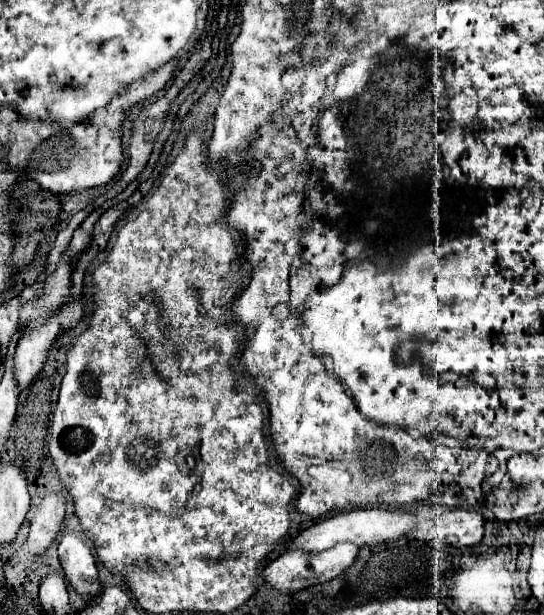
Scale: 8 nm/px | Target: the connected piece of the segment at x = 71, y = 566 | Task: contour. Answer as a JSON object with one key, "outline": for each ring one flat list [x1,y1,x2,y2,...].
{"outline":[[64,531,58,545,58,555,64,567,64,573,70,585,76,589,76,593,88,599,94,599,94,595,102,591,102,585,98,581,96,561,88,539,82,539,74,531]]}

